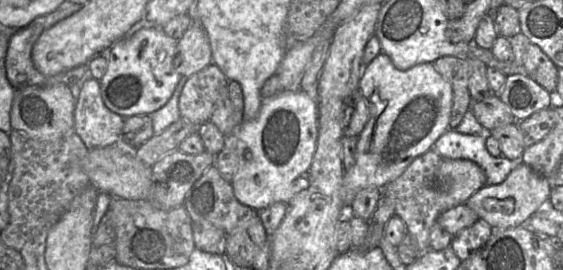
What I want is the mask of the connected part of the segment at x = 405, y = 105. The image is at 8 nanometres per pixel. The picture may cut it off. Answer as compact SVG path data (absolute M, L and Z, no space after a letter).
M384 52L364 66L359 90L367 99L369 117L358 136L356 162L351 169L344 172L342 183L344 206L350 206L356 194L362 189L376 187L382 190L401 176L414 159L432 150L436 140L449 129L453 104L451 84L436 70L434 63L421 63L401 71Z

